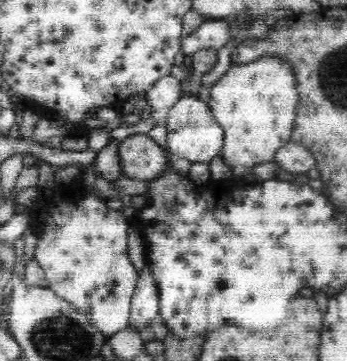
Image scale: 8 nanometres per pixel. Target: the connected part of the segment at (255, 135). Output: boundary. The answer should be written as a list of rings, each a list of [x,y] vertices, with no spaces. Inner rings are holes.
[[[273,57],[250,64],[231,64],[210,88],[207,104],[225,133],[221,153],[225,163],[233,170],[250,170],[273,159],[280,146],[291,140],[298,105],[298,97],[294,97],[294,73],[286,65],[278,65]]]

